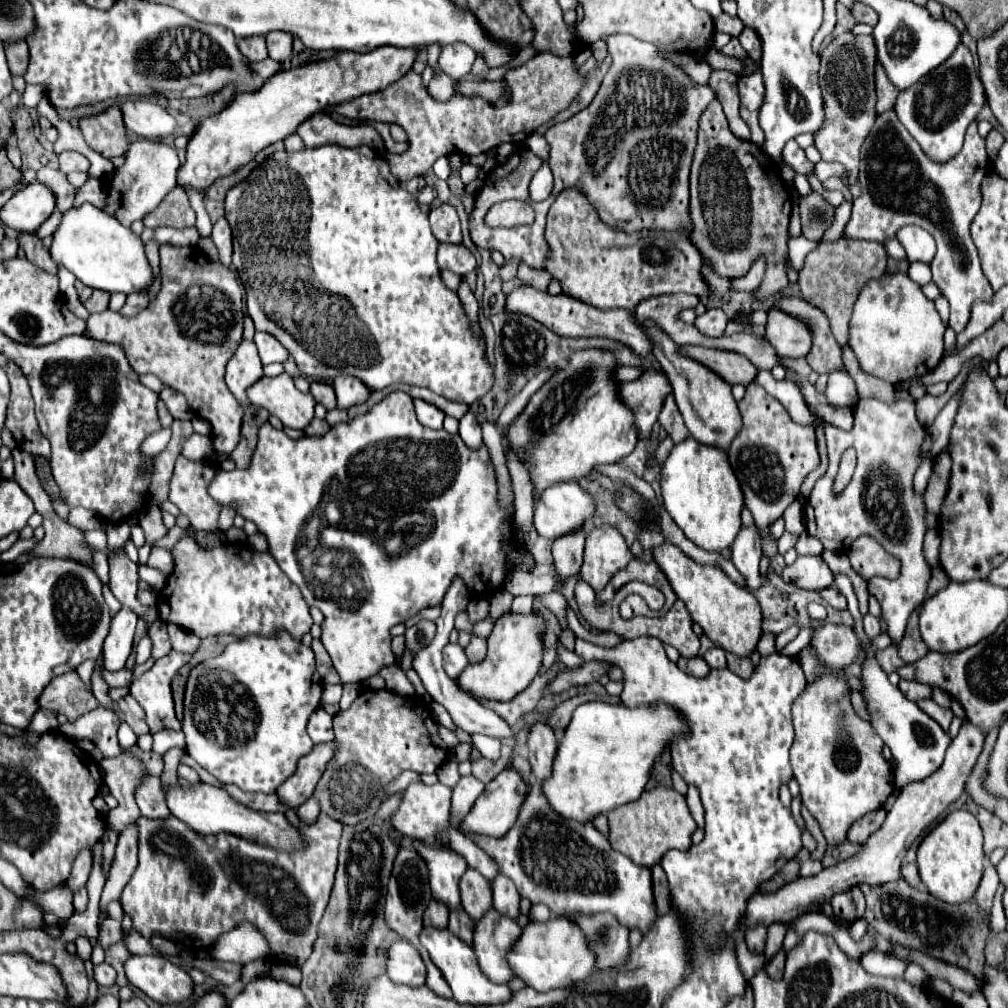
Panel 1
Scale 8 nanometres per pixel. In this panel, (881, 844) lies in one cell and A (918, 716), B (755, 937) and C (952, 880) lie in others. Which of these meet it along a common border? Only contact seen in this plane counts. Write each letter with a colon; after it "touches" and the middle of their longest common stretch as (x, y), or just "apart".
A: touches (932, 772)
B: touches (756, 924)
C: touches (944, 814)

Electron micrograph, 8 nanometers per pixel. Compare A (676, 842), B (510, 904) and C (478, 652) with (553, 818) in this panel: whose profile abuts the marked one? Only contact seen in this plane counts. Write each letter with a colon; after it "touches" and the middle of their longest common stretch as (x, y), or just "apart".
A: touches (625, 855)
B: touches (513, 883)
C: apart

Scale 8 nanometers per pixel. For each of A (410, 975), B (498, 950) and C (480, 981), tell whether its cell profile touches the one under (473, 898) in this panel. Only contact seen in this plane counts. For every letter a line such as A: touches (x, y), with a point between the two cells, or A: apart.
A: apart
B: touches (483, 914)
C: apart

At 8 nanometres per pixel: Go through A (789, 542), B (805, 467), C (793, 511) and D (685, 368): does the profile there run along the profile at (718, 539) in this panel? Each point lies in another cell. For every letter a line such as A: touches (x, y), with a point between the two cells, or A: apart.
A: apart
B: touches (736, 477)
C: apart
D: touches (706, 444)

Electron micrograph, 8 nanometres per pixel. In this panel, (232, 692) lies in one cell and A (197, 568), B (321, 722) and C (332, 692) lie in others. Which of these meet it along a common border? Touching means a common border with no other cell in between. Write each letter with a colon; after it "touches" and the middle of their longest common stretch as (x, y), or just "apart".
A: touches (271, 634)
B: touches (307, 723)
C: touches (321, 694)

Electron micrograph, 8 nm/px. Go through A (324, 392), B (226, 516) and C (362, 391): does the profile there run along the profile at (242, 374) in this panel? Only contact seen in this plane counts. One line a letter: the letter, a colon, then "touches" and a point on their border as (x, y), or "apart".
A: apart
B: apart
C: apart

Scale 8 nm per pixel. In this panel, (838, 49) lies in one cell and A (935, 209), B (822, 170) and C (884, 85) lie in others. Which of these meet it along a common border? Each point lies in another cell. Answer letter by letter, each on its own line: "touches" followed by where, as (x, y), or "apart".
A: touches (867, 135)
B: touches (842, 165)
C: touches (874, 87)

